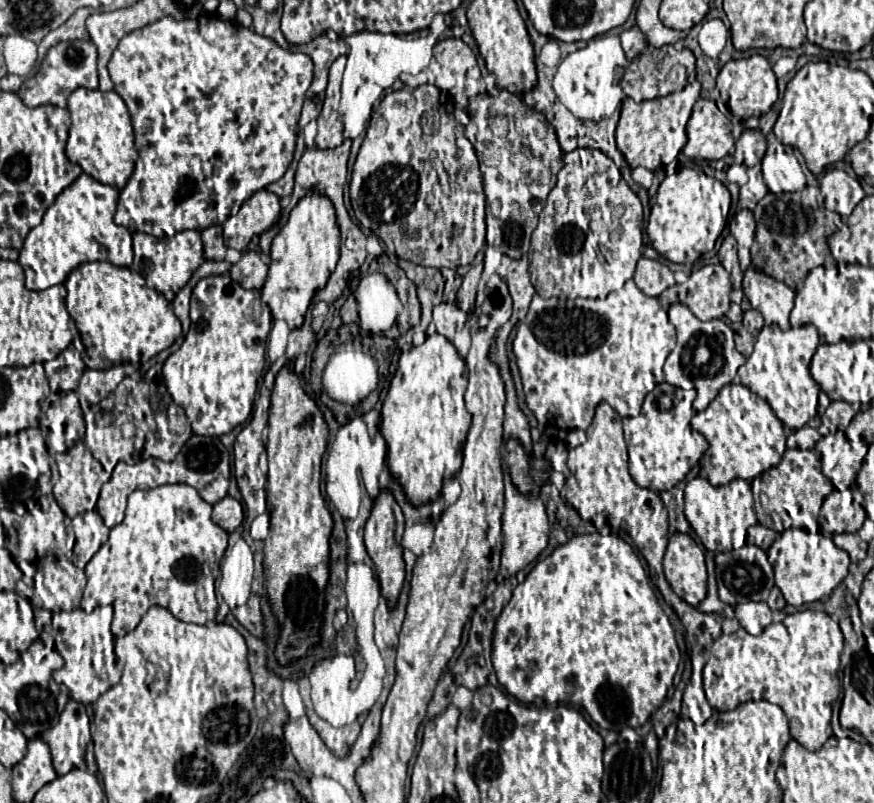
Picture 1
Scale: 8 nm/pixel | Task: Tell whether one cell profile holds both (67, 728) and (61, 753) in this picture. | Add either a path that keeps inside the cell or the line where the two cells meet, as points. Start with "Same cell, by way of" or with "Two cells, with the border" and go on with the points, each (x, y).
Same cell, by way of (61, 741)

